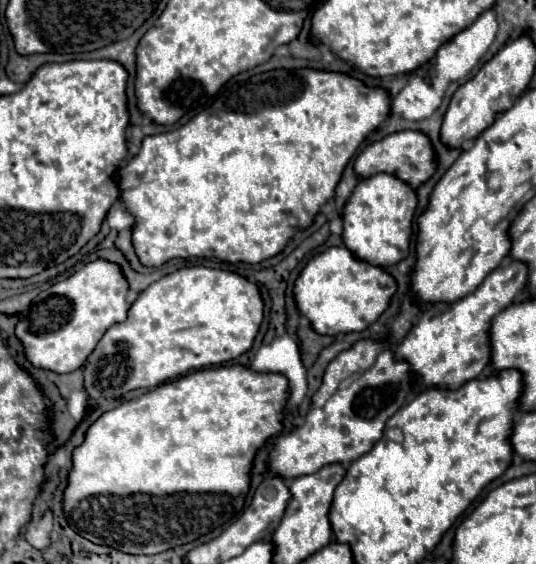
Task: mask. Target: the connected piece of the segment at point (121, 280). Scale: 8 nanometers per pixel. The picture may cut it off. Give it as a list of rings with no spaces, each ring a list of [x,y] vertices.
[[[98,258],[94,262],[88,262],[84,268],[74,272],[70,278],[66,278],[62,282],[56,282],[48,290],[40,292],[36,296],[34,304],[30,306],[30,310],[20,316],[20,322],[16,326],[16,336],[22,340],[28,360],[36,368],[52,370],[52,372],[58,372],[58,374],[78,370],[86,362],[90,352],[96,348],[96,344],[104,336],[104,332],[112,324],[118,324],[118,322],[126,320],[128,310],[130,310],[130,302],[126,300],[128,290],[130,290],[130,286],[128,286],[126,276],[122,274],[122,268],[114,262],[110,262],[110,260]]]

